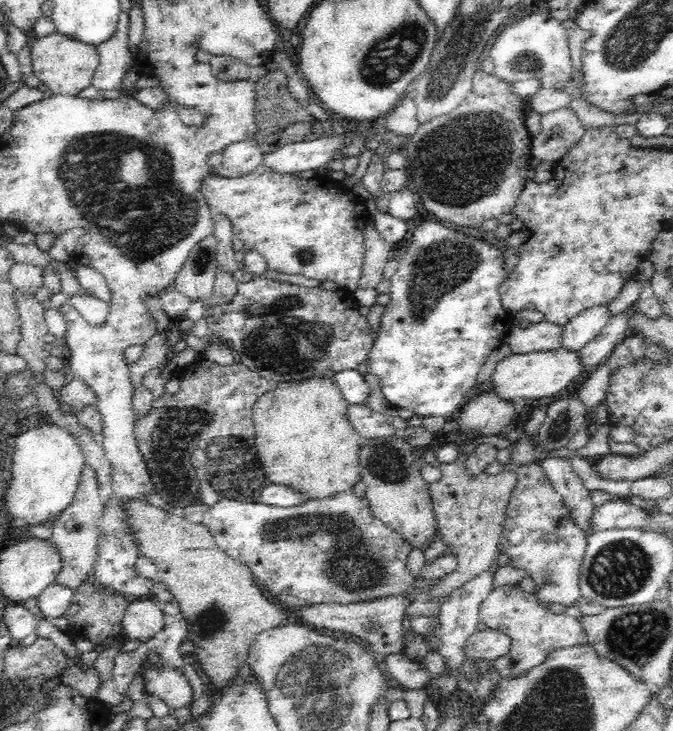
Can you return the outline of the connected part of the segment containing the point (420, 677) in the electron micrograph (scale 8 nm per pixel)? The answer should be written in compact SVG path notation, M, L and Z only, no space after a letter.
M404 652L385 654L384 660L388 664L388 672L392 672L392 678L406 689L422 689L432 679L427 668L412 663Z

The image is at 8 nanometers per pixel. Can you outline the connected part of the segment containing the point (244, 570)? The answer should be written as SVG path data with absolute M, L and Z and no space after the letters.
M122 497L120 505L123 508L125 524L137 546L138 556L150 558L156 564L158 573L154 581L166 586L166 589L174 595L182 616L186 618L186 621L190 621L188 640L196 647L194 652L196 652L203 672L213 685L213 692L222 690L225 682L247 662L249 648L256 635L260 631L288 622L289 615L286 607L270 602L264 597L253 581L251 570L228 556L215 543L215 538L206 525L201 522L191 523L180 512L166 512L152 505L148 500Z

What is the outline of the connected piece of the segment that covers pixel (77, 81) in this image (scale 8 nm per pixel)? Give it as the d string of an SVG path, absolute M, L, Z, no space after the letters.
M54 32L36 38L31 46L31 62L36 77L46 84L54 95L77 95L81 90L91 86L99 56L96 46L86 46L83 42Z

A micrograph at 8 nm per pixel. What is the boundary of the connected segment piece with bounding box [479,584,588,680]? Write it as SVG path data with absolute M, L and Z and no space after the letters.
M518 584L496 586L480 605L479 622L481 627L506 633L512 639L510 652L491 661L501 680L524 678L550 652L560 647L588 643L588 635L580 619L568 616L565 612L554 613L544 608L534 593L525 592Z

